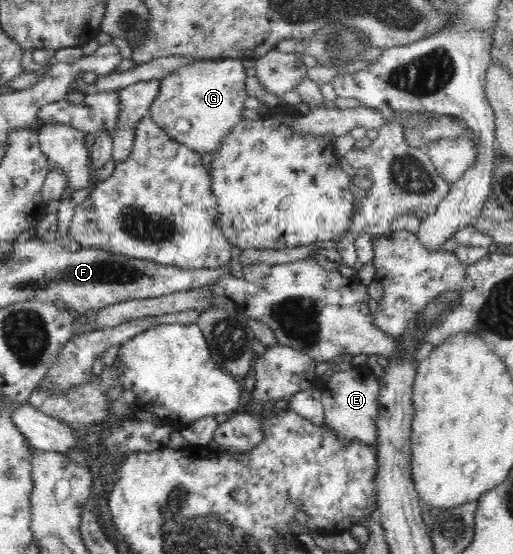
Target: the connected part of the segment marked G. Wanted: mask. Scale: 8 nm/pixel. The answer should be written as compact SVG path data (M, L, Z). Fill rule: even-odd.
M238 58L199 60L181 67L177 72L161 79L159 93L151 105L150 119L172 140L197 153L213 154L233 127L244 121L241 111L245 109L245 101L250 96L247 93L245 79L247 79L245 67ZM179 119L188 121L191 128L185 132L179 131L175 127Z

